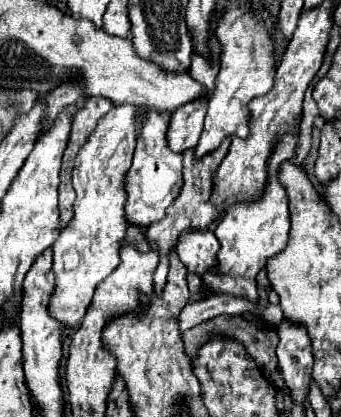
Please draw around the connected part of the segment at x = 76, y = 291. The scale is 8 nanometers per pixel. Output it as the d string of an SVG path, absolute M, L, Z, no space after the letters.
M131 104L115 106L111 112L107 112L95 130L91 132L89 140L83 144L79 154L75 156L73 166L73 188L77 192L77 200L73 204L75 216L69 222L65 230L61 230L57 242L53 244L53 272L55 272L55 292L51 296L51 316L63 322L65 326L75 326L81 322L81 318L87 312L87 306L93 300L93 292L101 280L105 280L111 270L119 266L119 248L123 244L125 232L127 232L127 220L125 220L125 174L131 166L131 158L135 152L137 142L137 126L139 120L139 108Z

